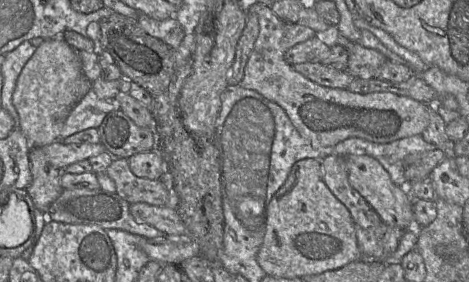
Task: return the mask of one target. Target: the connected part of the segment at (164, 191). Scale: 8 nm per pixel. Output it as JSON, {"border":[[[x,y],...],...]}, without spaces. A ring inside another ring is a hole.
{"border":[[[114,158],[105,173],[115,182],[116,193],[129,204],[143,202],[164,206],[172,202],[172,175],[169,171],[157,180],[141,178],[131,171],[128,159]]]}

